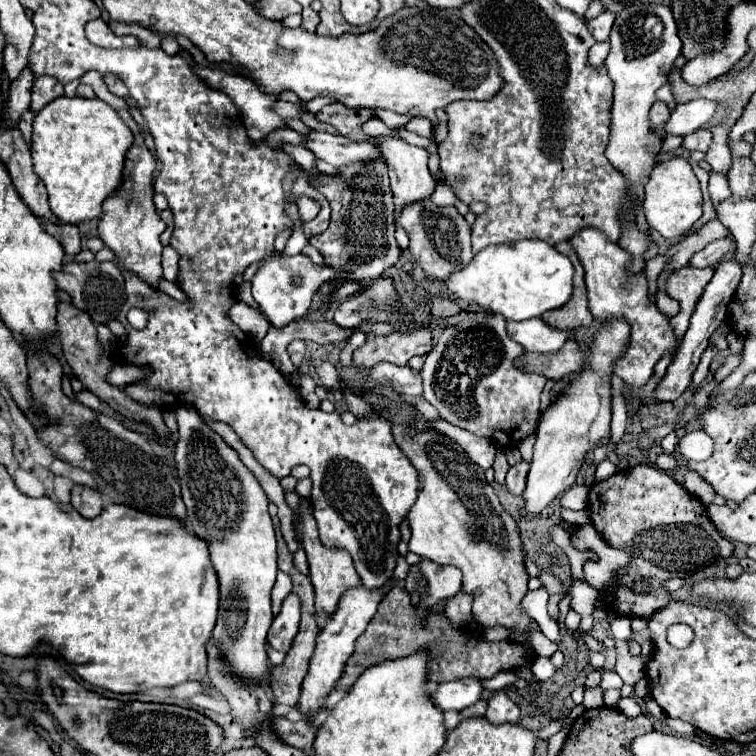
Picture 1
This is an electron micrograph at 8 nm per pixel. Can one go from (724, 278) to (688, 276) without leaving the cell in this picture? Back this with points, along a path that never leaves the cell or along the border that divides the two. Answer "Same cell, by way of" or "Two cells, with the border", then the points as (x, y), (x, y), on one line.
Two cells, with the border (687, 331), (691, 322), (691, 315), (695, 312), (695, 307), (697, 307), (698, 300), (704, 293), (705, 287), (711, 282), (715, 274), (715, 268)

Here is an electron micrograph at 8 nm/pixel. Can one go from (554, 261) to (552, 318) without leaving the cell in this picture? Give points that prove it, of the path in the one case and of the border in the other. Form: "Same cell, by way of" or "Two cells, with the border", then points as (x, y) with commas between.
Two cells, with the border (542, 318), (545, 311), (554, 311), (566, 305), (573, 294), (573, 264), (569, 257), (559, 253), (555, 246)

